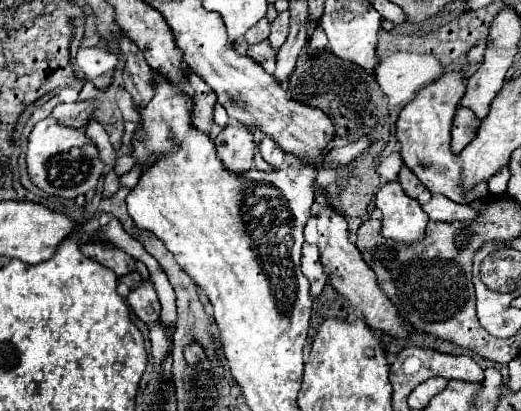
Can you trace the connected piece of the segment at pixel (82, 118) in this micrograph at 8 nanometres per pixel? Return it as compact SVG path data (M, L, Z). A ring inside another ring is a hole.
M64 103L64 105L56 105L52 115L60 125L66 125L66 127L74 127L74 129L80 129L88 123L88 113L92 113L92 103Z

